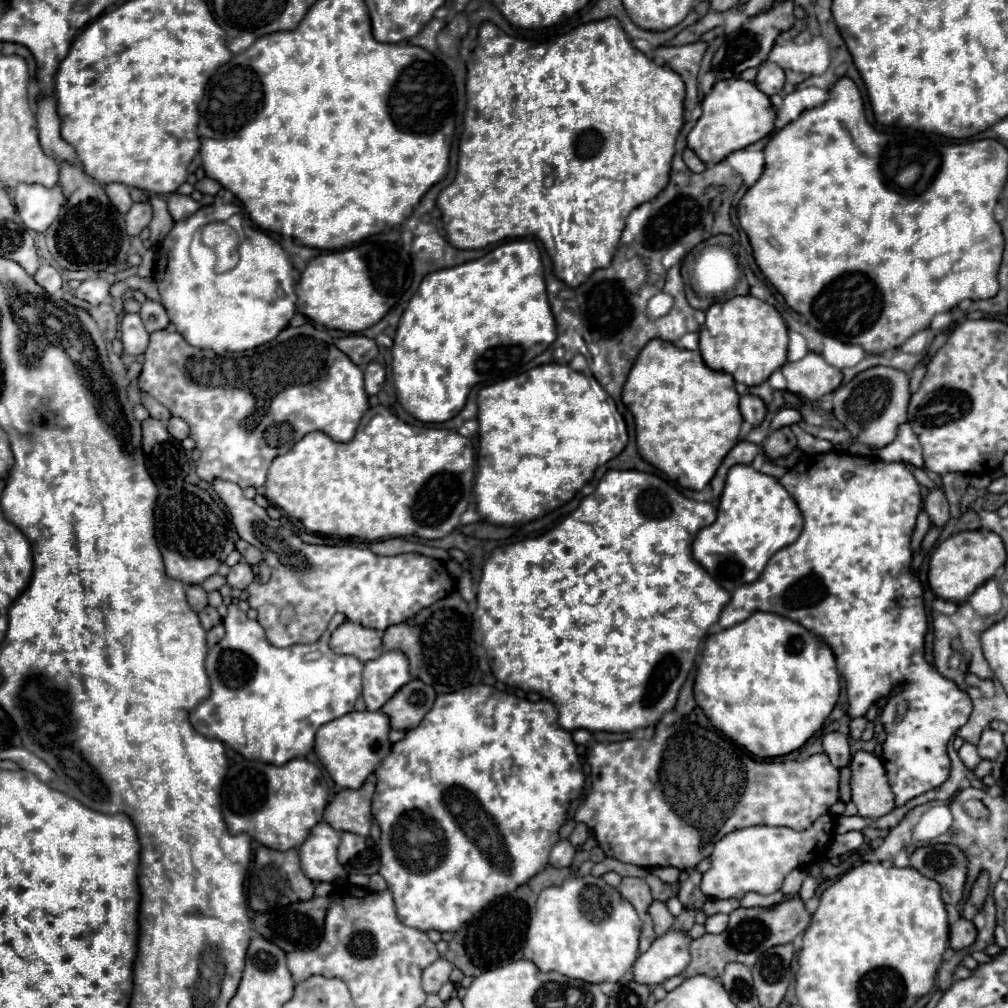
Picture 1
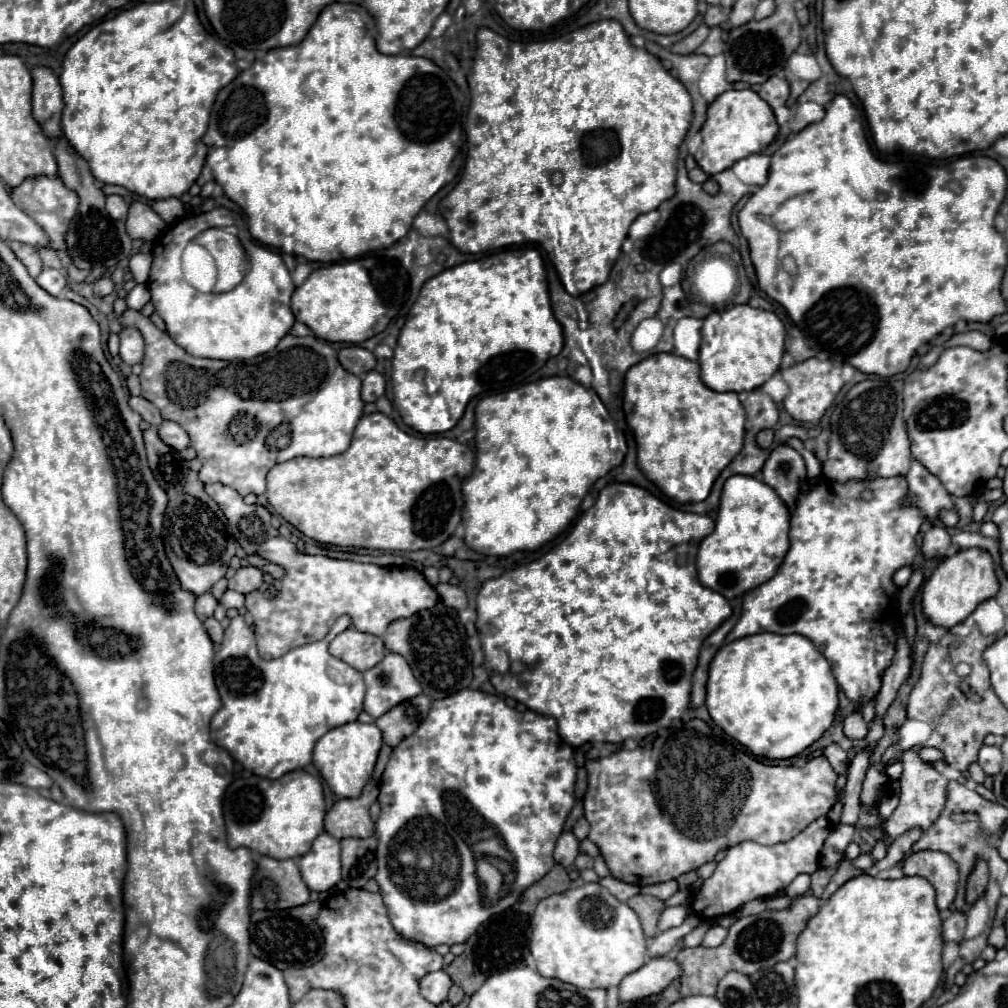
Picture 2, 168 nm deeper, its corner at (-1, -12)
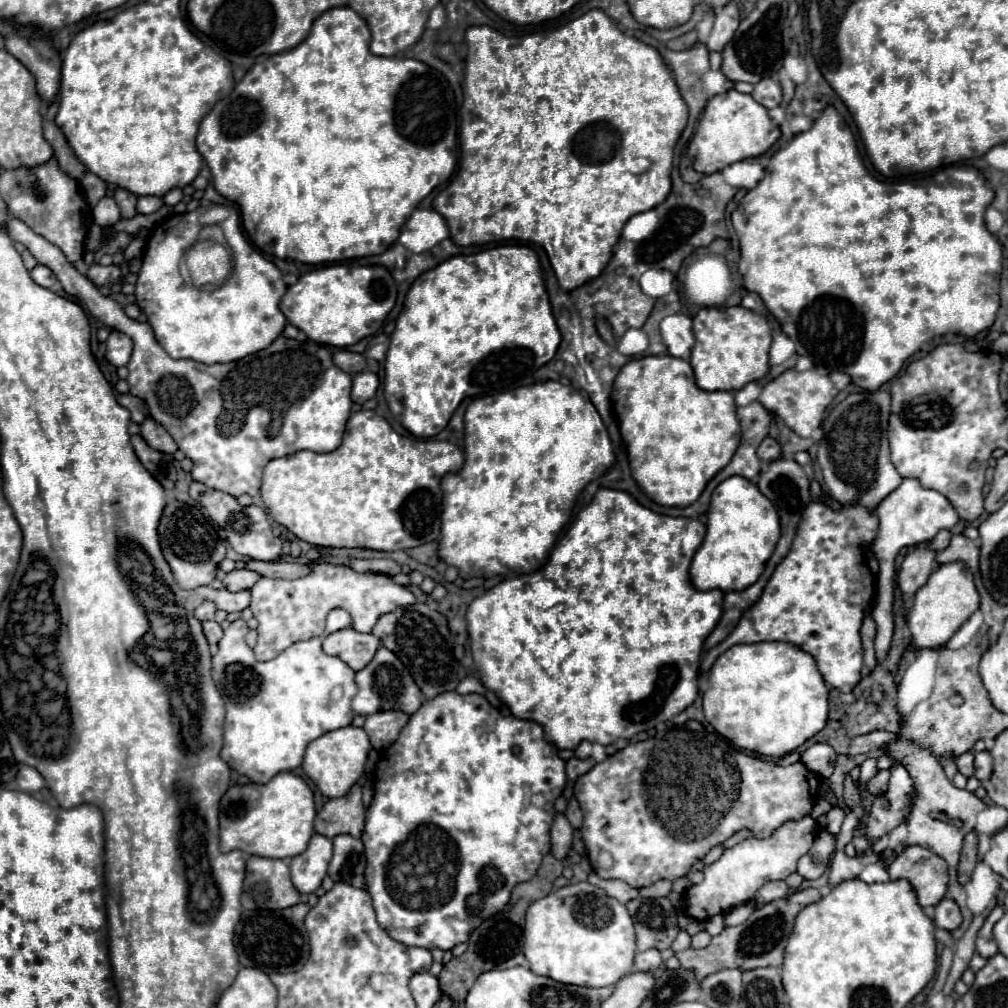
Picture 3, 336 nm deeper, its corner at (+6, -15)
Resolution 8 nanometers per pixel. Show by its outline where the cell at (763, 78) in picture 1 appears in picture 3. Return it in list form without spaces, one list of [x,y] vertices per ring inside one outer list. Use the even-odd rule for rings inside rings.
[[[770,77],[770,79],[762,79],[760,83],[754,85],[754,91],[752,91],[752,97],[764,105],[766,109],[772,109],[772,107],[778,107],[782,103],[782,89],[780,89],[780,83]]]

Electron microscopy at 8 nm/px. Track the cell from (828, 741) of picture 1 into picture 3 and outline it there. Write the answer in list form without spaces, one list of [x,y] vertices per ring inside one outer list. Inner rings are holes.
[[[816,743],[802,753],[802,763],[816,775],[828,779],[836,765],[836,751],[828,743]]]

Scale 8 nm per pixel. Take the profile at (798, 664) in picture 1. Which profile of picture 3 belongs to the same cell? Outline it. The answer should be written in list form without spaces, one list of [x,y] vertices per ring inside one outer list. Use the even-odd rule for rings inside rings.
[[[738,643],[724,651],[708,671],[708,687],[704,691],[706,721],[736,747],[766,757],[784,757],[814,737],[828,717],[828,687],[814,663],[814,657],[792,643]]]

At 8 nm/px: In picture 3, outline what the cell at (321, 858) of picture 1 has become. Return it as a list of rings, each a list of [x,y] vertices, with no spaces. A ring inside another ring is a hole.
[[[314,833],[308,849],[290,861],[292,883],[300,893],[314,893],[326,877],[328,863],[332,859],[332,841]]]

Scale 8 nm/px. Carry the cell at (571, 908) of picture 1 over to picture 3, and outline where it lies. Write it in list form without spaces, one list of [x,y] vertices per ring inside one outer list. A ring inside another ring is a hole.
[[[582,881],[582,883],[556,889],[554,893],[534,901],[528,907],[522,951],[530,963],[530,969],[536,975],[546,975],[566,985],[608,987],[608,985],[614,985],[624,975],[634,971],[634,955],[636,955],[634,923],[622,903],[608,897],[602,889],[590,885],[588,881]]]

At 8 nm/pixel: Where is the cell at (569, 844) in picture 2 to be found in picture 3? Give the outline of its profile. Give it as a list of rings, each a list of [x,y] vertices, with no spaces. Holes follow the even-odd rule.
[[[556,815],[554,825],[552,825],[552,855],[556,859],[564,859],[572,847],[572,833],[574,829],[566,821],[564,815]]]

